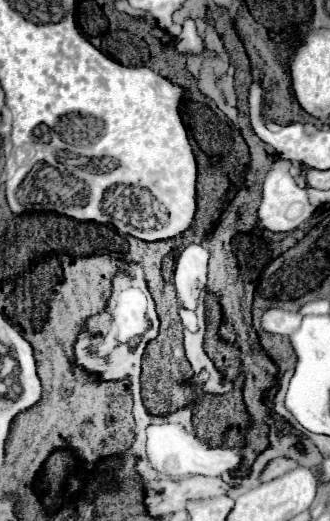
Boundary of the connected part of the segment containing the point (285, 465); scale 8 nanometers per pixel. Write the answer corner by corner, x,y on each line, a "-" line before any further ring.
290,459
272,461
272,463
266,467
266,471
264,471
264,475
262,475
262,481
270,481
270,479
274,479
274,477
280,477
280,475
284,475
286,471
290,471
290,469
294,469
294,467
296,467
296,463
290,461

